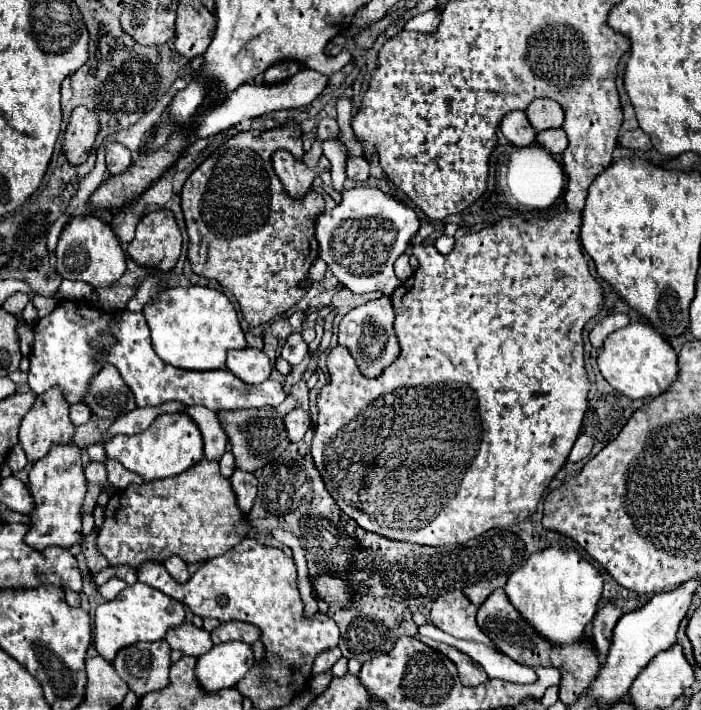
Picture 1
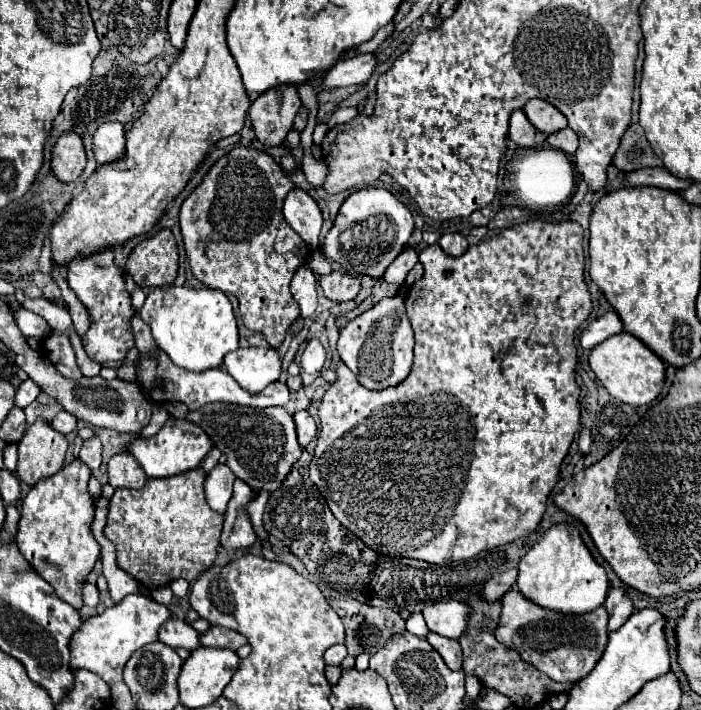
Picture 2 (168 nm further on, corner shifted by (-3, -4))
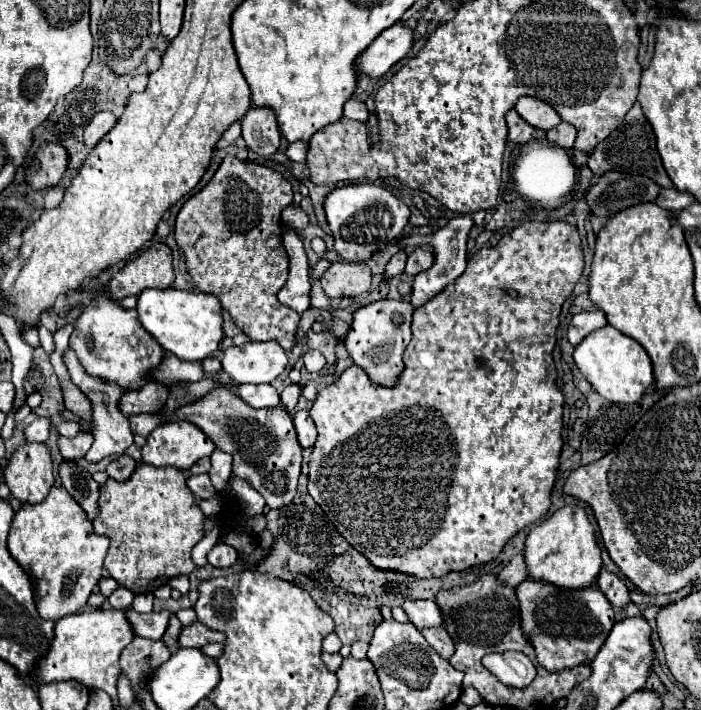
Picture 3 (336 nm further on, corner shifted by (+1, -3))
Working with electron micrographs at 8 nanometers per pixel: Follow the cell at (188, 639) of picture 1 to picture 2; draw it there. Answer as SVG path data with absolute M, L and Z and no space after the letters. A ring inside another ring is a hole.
M172 615L172 619L168 623L164 623L164 627L160 627L158 641L162 641L168 647L174 647L174 649L186 647L188 651L194 651L200 647L198 631L194 631L186 621L178 619L176 615Z

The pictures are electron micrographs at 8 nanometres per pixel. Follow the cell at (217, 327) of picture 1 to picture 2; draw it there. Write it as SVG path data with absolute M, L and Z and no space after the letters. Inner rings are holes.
M160 287L152 289L140 309L140 317L150 325L158 347L182 369L208 371L222 363L228 351L238 349L238 327L228 297L216 289Z

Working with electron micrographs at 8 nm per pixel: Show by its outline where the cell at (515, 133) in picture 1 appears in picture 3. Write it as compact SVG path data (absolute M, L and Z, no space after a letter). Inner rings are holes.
M514 108L506 114L506 122L508 122L508 140L512 140L516 144L526 144L526 142L532 142L532 140L542 140L544 134L546 134L546 132L534 128L534 126L530 126L528 122L524 122Z

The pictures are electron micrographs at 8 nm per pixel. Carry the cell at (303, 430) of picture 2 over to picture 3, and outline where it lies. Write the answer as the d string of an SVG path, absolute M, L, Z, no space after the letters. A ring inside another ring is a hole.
M298 410L294 414L294 426L296 426L296 432L298 432L298 442L302 448L312 448L314 442L316 442L316 428L314 428L314 422L310 418L310 412L308 410Z

